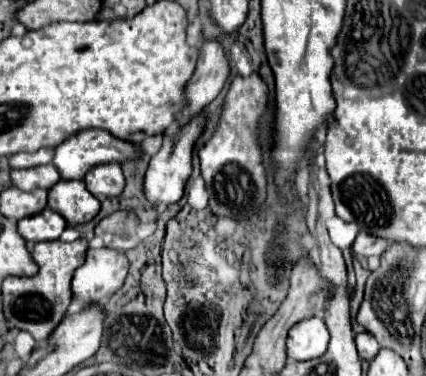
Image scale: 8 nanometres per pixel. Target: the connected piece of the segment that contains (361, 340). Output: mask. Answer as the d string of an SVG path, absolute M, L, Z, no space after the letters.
M362 332L362 334L356 334L356 348L358 348L358 356L362 360L372 360L376 356L376 352L380 350L380 344L376 342L376 338L368 332Z

